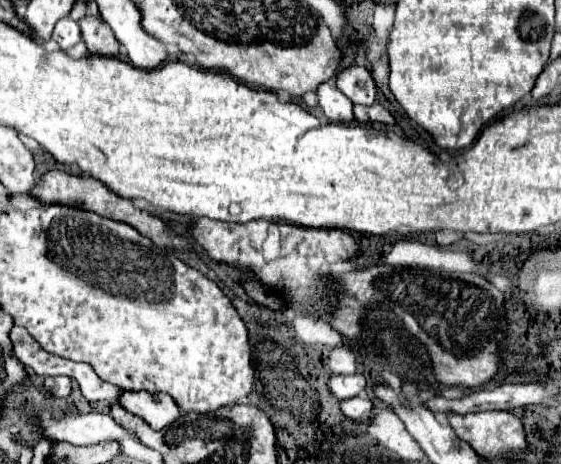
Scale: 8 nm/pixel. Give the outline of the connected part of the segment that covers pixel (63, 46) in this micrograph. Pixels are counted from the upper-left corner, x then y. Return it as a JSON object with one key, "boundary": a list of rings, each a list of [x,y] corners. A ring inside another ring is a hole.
{"boundary":[[[62,18],[58,24],[56,24],[56,28],[54,28],[54,34],[52,34],[52,38],[58,42],[58,46],[60,46],[60,50],[68,50],[68,48],[72,48],[72,46],[76,46],[82,38],[80,38],[80,28],[78,28],[78,24],[72,20],[72,18]]]}

